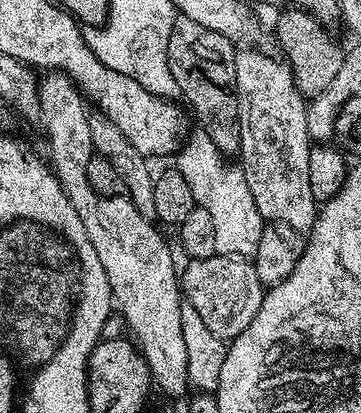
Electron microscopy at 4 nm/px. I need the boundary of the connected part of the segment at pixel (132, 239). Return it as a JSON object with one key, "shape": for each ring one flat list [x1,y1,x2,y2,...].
{"shape":[[49,70,40,77,39,85,39,106,41,110,41,118,39,121,39,126,45,130,45,136,49,139,49,156,47,155,48,163,51,165,54,174,59,178,59,182,63,186,63,190,67,194,67,198,71,198,71,206,75,206,75,211,79,213,79,219,82,220,83,226,87,230,87,238,91,238,91,246,93,247,93,252,99,254,99,262,103,262,103,270,107,270,107,282,111,286,113,291,113,302,116,311,119,313,121,311,121,316,125,319,125,324,130,328,133,333,131,333,132,339,135,341,138,348,141,349,141,355,145,357,147,366,149,367,149,375,151,377,152,383,157,384,166,392,169,396,181,396,186,395,185,388,190,387,190,382,188,378,188,362,187,362,187,345,184,342,183,336,183,322,181,321,181,307,183,305,183,293,179,283,179,273,176,270,171,258,171,250,169,249,170,241,168,239,164,240,161,237,162,229,158,227,156,223,152,220,148,220,143,215,139,214,132,202,124,197,104,197,103,194,96,193,92,189,91,182,87,178,87,166,90,165,91,158,95,155,94,147,91,138,91,129,89,123,90,109,87,107,87,101,81,94,81,89,78,88,76,82,67,75,66,72,59,72,56,70]]}

